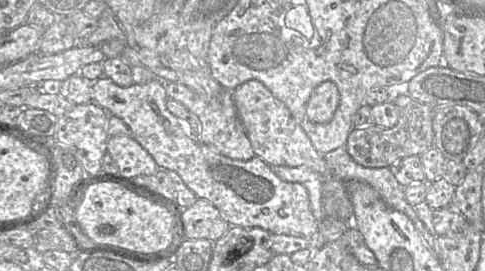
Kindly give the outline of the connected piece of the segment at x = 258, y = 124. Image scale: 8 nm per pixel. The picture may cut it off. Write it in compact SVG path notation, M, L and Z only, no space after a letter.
M250 80L231 91L238 118L257 157L269 166L305 166L321 176L330 176L330 168L322 154L313 146L302 126L290 110L263 83Z

